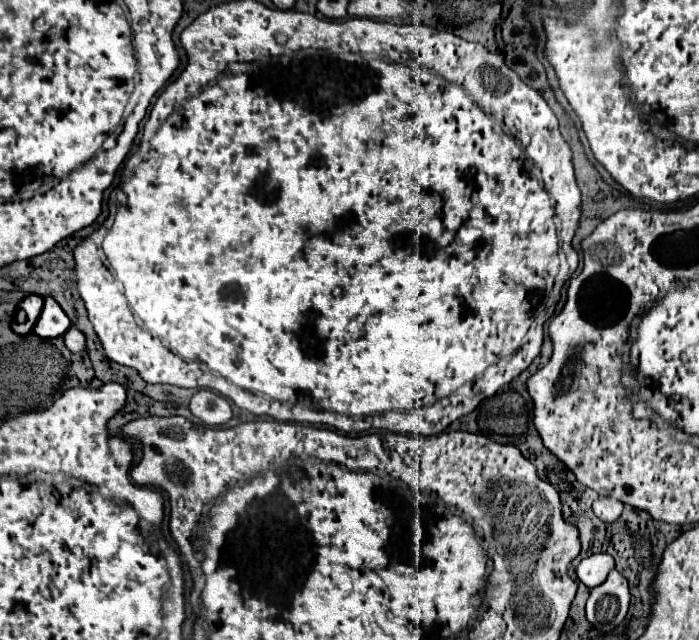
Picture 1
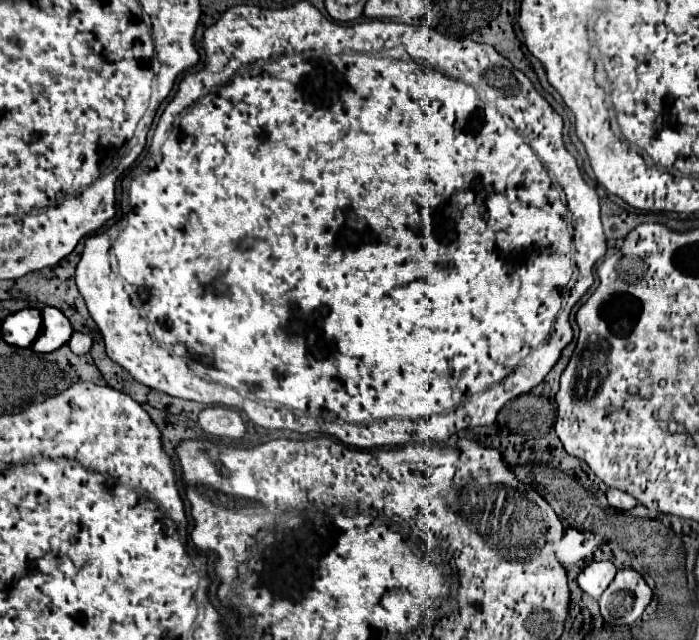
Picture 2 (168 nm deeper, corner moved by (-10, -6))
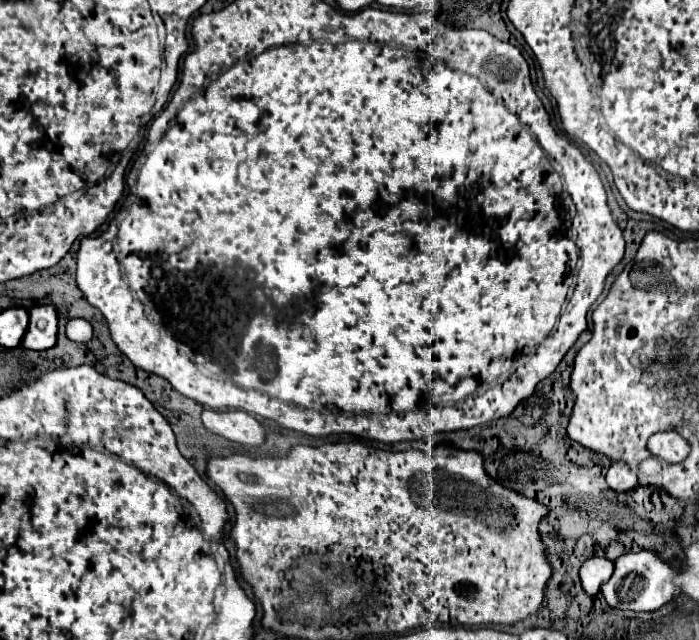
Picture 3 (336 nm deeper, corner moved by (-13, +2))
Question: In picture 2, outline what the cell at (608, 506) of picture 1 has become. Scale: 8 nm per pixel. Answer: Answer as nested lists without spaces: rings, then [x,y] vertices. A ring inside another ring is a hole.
[[[608,488],[606,496],[608,496],[608,502],[610,502],[612,508],[630,510],[630,508],[636,506],[636,498],[632,498],[630,494],[624,494],[622,490],[616,490],[616,488]]]

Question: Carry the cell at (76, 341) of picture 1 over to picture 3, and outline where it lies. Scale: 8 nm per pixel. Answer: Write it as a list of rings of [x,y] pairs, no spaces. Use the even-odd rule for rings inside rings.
[[[75,318],[75,320],[67,322],[67,336],[73,342],[89,342],[91,336],[93,336],[93,328],[91,328],[91,324],[87,320]]]

